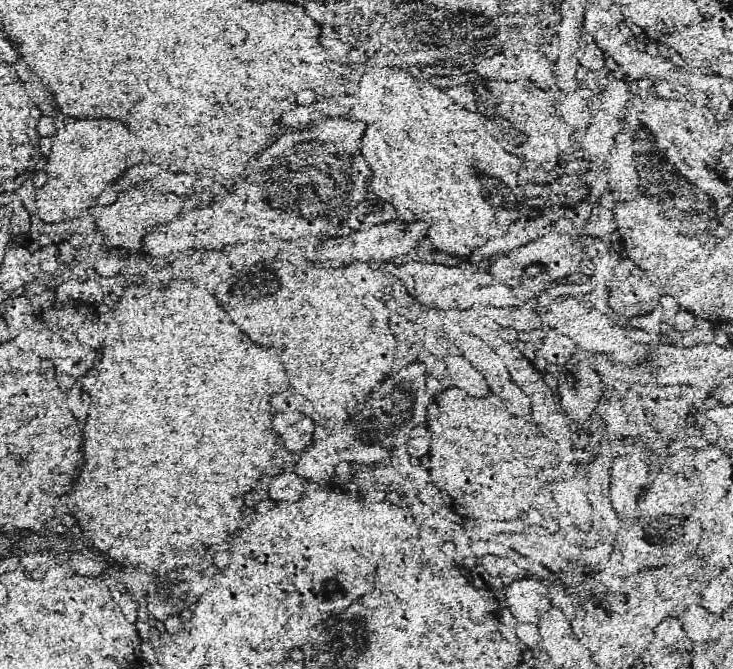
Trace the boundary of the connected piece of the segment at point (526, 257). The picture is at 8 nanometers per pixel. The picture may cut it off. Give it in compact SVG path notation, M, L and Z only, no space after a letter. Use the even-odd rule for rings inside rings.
M547 233L543 237L537 237L525 245L519 245L517 249L501 253L489 267L489 275L505 283L507 287L515 289L523 295L523 299L537 297L547 291L547 285L555 283L557 279L565 277L567 273L575 271L583 259L583 251L577 243L575 235L559 235L559 233Z

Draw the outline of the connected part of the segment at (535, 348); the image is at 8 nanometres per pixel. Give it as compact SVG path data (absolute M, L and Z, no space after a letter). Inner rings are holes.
M533 329L527 341L517 341L517 347L523 351L523 355L527 355L527 359L533 359L541 351L543 337L545 337L545 329Z

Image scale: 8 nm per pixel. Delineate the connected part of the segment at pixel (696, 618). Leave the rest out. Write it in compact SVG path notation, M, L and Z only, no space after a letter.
M693 603L683 615L681 615L681 623L683 623L683 631L685 635L695 643L695 641L703 641L705 631L709 631L711 627L711 613L701 605L701 603Z

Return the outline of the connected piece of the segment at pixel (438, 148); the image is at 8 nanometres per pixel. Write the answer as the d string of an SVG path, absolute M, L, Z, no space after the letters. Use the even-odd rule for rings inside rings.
M371 69L357 87L355 107L351 107L349 117L365 123L359 149L371 171L371 193L391 203L399 219L423 221L427 225L425 239L437 251L463 259L471 249L501 235L503 229L515 221L523 203L523 195L515 185L519 157L505 151L497 139L481 127L481 119L473 111L451 103L435 85L413 77L399 77L395 69Z

